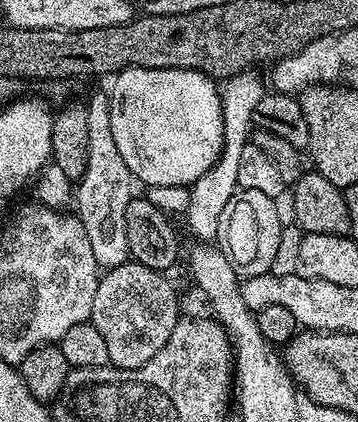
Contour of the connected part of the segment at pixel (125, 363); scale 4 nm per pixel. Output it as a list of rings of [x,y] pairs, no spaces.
[[[132,261],[108,268],[100,276],[90,320],[107,345],[112,366],[134,371],[147,365],[167,345],[167,337],[171,337],[171,329],[175,329],[179,318],[177,291],[169,284],[169,277]]]

